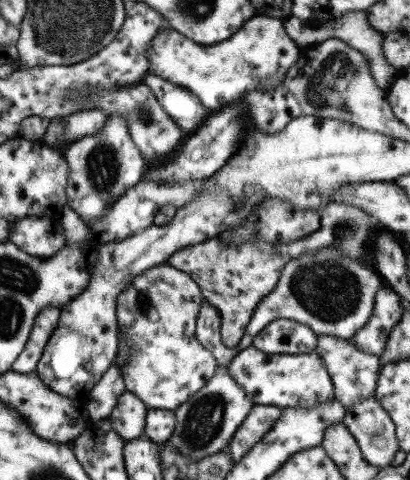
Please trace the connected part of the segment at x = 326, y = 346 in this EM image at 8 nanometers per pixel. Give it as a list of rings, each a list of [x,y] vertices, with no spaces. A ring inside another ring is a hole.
[[[322,335],[317,338],[316,352],[325,361],[325,367],[327,367],[335,386],[335,398],[345,406],[345,409],[374,395],[382,367],[380,356],[363,352],[357,348],[353,338],[345,339],[330,335]]]

